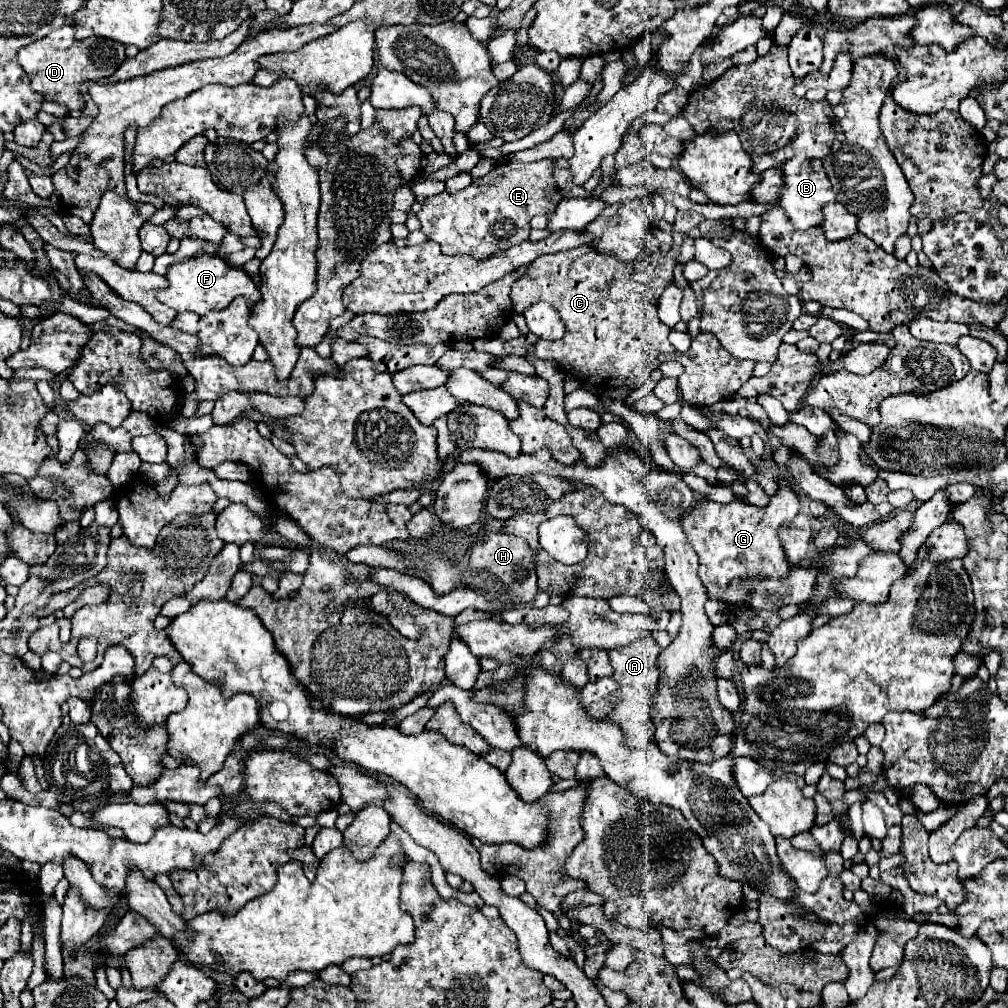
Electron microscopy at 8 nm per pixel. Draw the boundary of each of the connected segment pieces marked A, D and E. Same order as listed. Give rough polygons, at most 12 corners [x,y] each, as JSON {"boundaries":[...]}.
{"boundaries":[[[652,636],[608,652],[616,722],[630,748],[654,740],[660,646]],[[62,26],[24,46],[32,90],[82,110],[80,84],[112,76],[126,46]],[[554,160],[504,162],[416,218],[448,256],[528,238],[562,200]]]}

